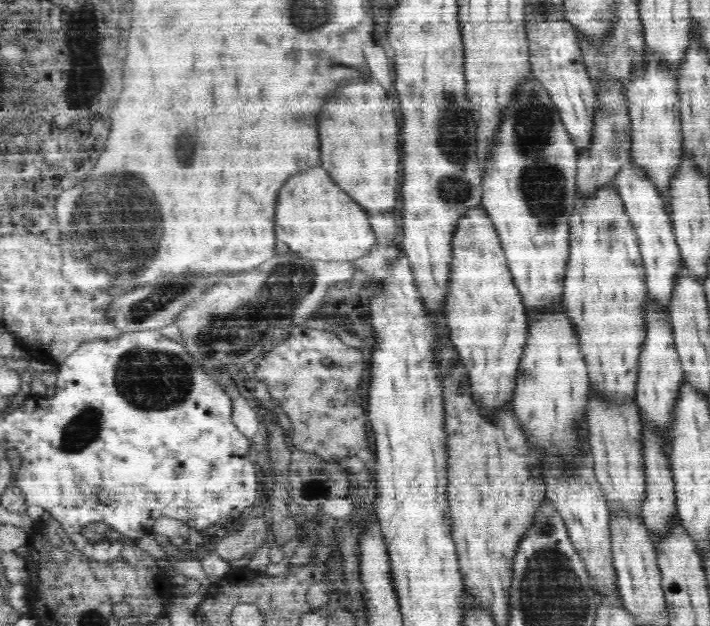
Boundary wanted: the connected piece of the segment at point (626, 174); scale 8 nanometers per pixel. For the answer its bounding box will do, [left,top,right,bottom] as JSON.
[612,164,683,315]

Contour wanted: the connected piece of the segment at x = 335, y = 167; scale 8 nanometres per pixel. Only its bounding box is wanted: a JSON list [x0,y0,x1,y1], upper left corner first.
[320,78,400,212]

